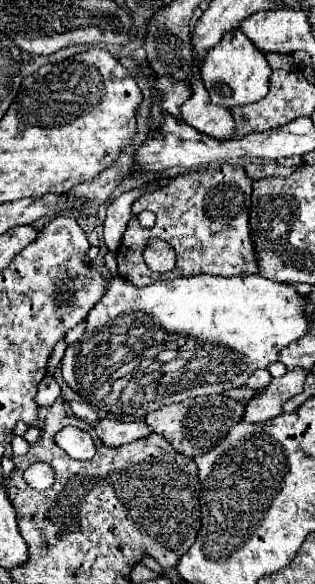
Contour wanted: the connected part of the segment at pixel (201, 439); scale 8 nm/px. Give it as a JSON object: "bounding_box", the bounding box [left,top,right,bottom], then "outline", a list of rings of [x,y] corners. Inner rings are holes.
{"bounding_box":[146,395,244,457],"outline":[[[210,395],[210,397],[196,397],[186,399],[182,403],[166,405],[158,411],[152,411],[146,417],[146,423],[154,429],[154,433],[164,435],[178,453],[186,457],[196,457],[200,451],[206,451],[220,443],[220,439],[226,437],[226,433],[240,423],[244,417],[244,405],[234,399],[226,399],[222,395]]]}

